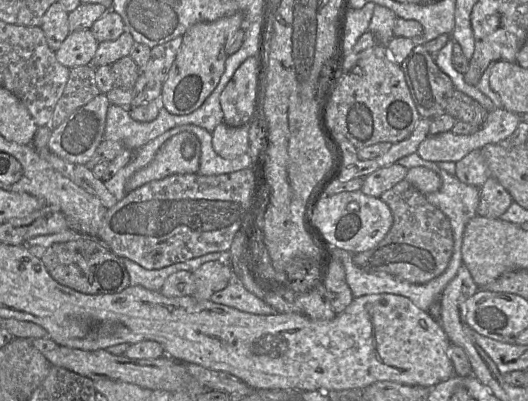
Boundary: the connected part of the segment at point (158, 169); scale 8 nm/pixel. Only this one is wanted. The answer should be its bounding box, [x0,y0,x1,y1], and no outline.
[126,132,201,194]

